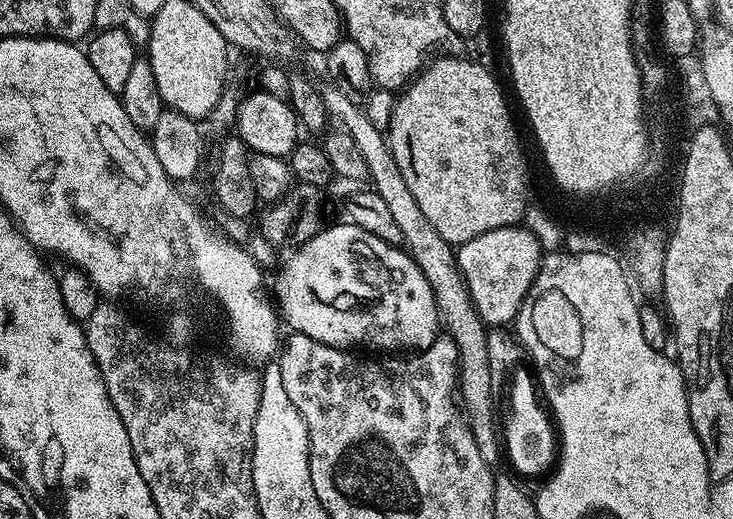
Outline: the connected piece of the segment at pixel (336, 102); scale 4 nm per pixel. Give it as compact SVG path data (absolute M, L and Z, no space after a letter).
M330 88L328 92L326 90L323 93L323 98L329 115L335 121L337 119L341 123L339 125L357 143L358 150L361 151L362 158L366 161L373 189L390 208L393 219L402 231L405 249L430 285L431 293L434 294L435 306L439 312L441 327L458 346L457 393L461 411L471 428L471 433L474 434L474 440L478 445L478 450L481 451L481 457L485 459L487 464L497 465L499 456L500 458L502 456L502 446L498 431L498 418L496 422L494 412L496 389L491 381L490 358L487 357L488 328L473 303L471 292L467 288L467 283L459 268L457 253L453 245L442 238L438 230L435 230L434 226L427 221L426 214L419 209L414 194L410 192L410 188L393 158L385 135L374 128L365 111L355 101L349 99L344 92L335 88Z

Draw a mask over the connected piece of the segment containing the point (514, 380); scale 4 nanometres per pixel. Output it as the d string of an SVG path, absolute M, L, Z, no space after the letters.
M518 366L509 376L506 393L508 392L510 413L505 422L504 419L502 422L502 442L506 458L508 456L514 468L512 470L521 477L538 476L542 473L545 475L553 467L558 454L553 421L547 411L540 410L535 377L526 369L527 367Z

